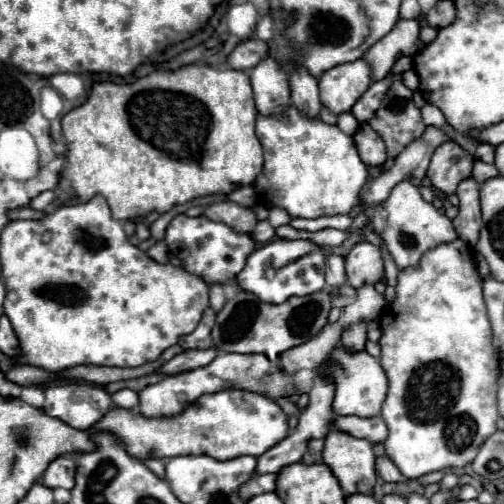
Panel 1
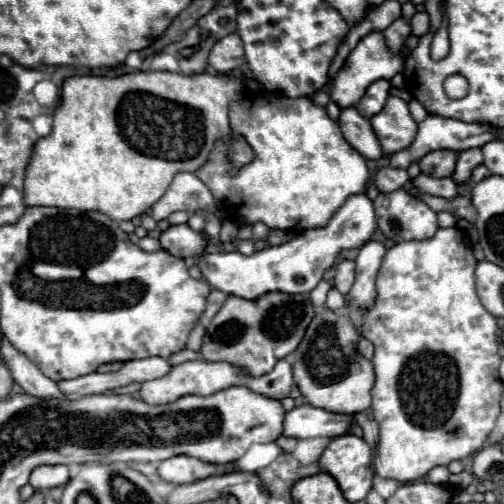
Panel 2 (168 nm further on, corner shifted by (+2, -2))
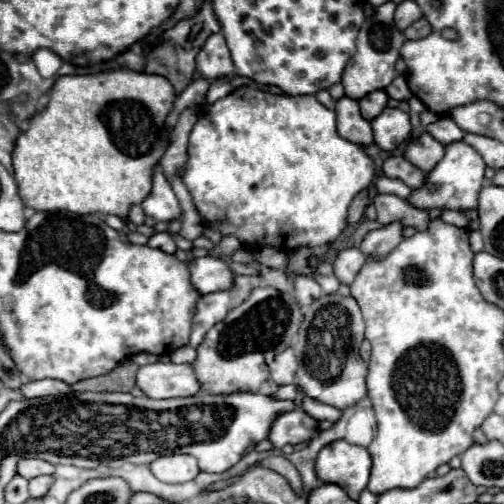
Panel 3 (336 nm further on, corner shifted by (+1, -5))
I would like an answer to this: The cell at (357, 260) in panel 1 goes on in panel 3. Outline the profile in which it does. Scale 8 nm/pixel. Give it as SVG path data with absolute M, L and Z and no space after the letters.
M348 248L338 252L334 260L334 276L340 280L340 284L350 286L360 272L360 266L364 266L366 256L358 248Z

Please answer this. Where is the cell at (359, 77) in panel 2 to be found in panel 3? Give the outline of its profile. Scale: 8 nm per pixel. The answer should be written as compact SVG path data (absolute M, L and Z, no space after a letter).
M386 2L378 6L374 16L366 18L360 28L360 34L356 40L358 50L348 60L348 66L344 68L344 74L342 74L342 86L346 90L346 96L352 100L360 100L374 90L384 90L396 78L394 62L400 56L400 48L406 38L394 24L394 10L396 10L394 2Z

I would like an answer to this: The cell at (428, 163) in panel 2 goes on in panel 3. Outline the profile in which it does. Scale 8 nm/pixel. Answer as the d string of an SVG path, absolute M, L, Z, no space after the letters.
M424 132L418 140L412 138L408 142L406 148L406 156L408 160L418 166L424 172L432 172L436 168L436 164L440 162L440 158L444 158L444 144L440 144L438 140L434 140L428 132Z

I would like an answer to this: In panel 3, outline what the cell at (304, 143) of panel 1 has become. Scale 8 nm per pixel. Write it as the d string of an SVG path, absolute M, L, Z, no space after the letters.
M238 88L234 92L230 92L228 96L216 100L212 104L212 108L208 112L204 112L200 116L200 120L196 122L196 126L192 128L192 144L188 142L188 164L186 164L186 174L182 176L182 182L186 184L188 192L192 194L194 198L194 204L202 216L202 220L222 232L224 236L236 236L240 238L240 242L244 246L274 246L274 248L280 248L284 250L286 248L296 248L296 246L302 246L302 244L308 244L308 246L324 246L328 242L334 242L342 230L346 228L346 212L348 212L348 206L352 202L352 198L366 190L374 178L374 162L366 156L364 148L358 146L358 144L352 144L344 138L338 136L336 132L336 114L334 110L328 110L326 106L322 106L316 96L276 96L276 94L268 94L268 92L262 92L262 90L254 90L254 88Z

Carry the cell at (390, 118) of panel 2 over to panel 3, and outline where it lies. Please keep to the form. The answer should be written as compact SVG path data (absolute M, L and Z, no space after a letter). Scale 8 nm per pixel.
M384 108L382 114L372 120L372 130L374 142L382 150L394 150L410 138L412 132L410 116L400 108Z

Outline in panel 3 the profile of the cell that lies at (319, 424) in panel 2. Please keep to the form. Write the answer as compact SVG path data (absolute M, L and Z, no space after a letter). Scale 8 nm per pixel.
M296 408L296 410L286 412L274 420L268 440L276 448L282 448L284 444L292 444L292 446L304 444L304 442L310 442L312 438L316 438L318 424L320 422L316 418L312 418L304 410Z

